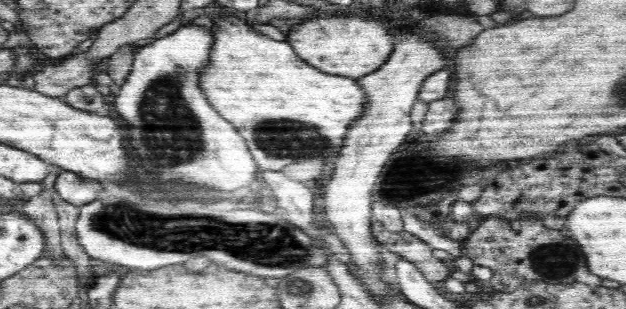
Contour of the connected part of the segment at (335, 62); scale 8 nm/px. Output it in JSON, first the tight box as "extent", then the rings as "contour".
{"extent":[288,17,396,79],"contour":[[[323,17],[304,20],[289,29],[288,43],[303,61],[315,69],[342,77],[359,79],[375,72],[390,58],[396,39],[377,17]]]}

